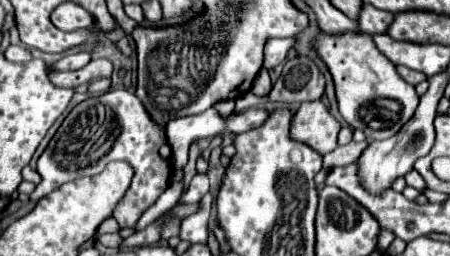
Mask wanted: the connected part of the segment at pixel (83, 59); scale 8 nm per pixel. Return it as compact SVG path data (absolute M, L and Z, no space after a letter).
M78 52L78 54L66 54L64 58L60 58L58 62L54 62L50 66L50 70L78 70L82 66L86 66L90 62L90 54L88 52Z

